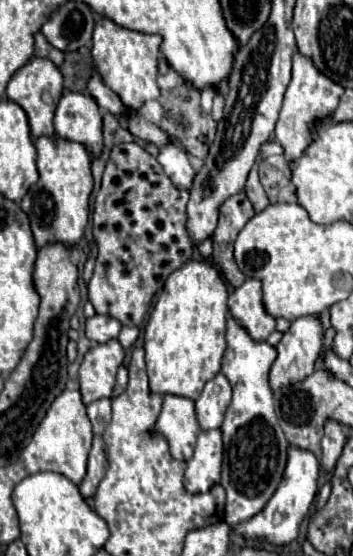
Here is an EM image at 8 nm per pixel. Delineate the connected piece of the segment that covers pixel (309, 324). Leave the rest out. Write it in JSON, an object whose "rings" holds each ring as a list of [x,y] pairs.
{"rings":[[[300,317],[296,321],[292,321],[290,329],[284,333],[282,341],[276,347],[278,357],[270,369],[270,387],[274,391],[278,391],[286,385],[300,383],[308,375],[314,373],[314,365],[316,365],[316,359],[320,357],[320,349],[322,349],[322,335],[324,335],[324,329],[322,329],[318,317]]]}

